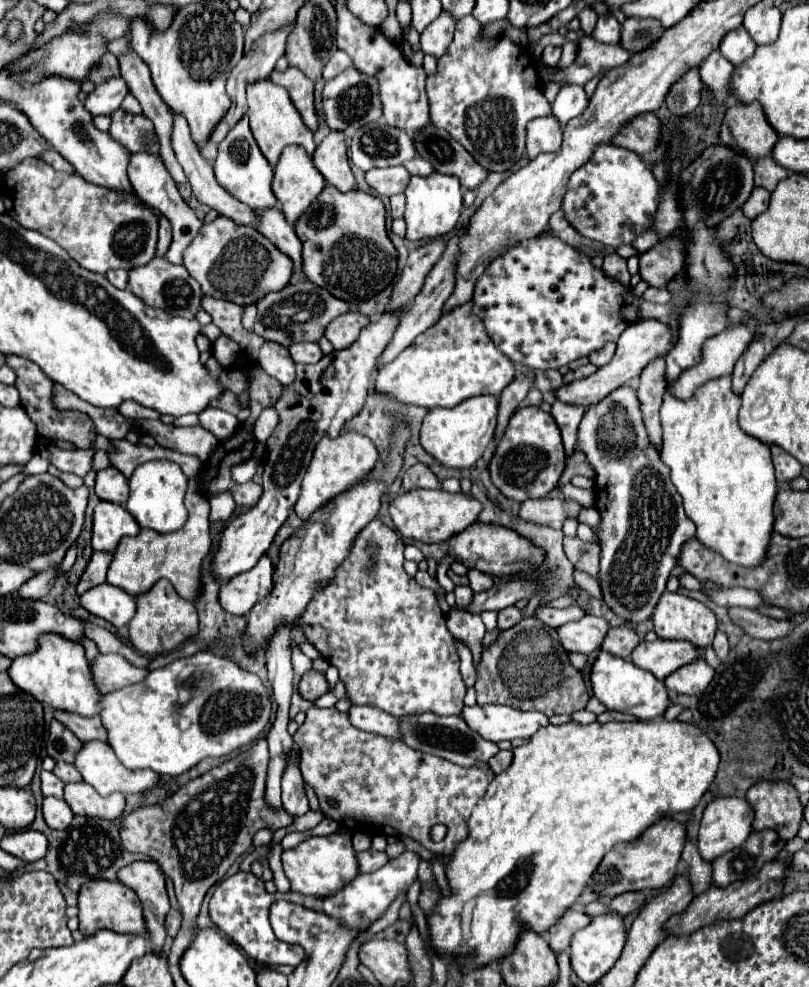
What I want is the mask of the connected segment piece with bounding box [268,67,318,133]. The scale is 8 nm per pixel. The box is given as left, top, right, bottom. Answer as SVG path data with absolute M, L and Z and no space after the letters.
M288 67L284 71L272 71L268 77L276 85L284 85L290 93L290 99L294 107L298 109L300 117L304 119L306 127L310 131L318 131L318 117L314 111L314 81L310 81L300 69Z

